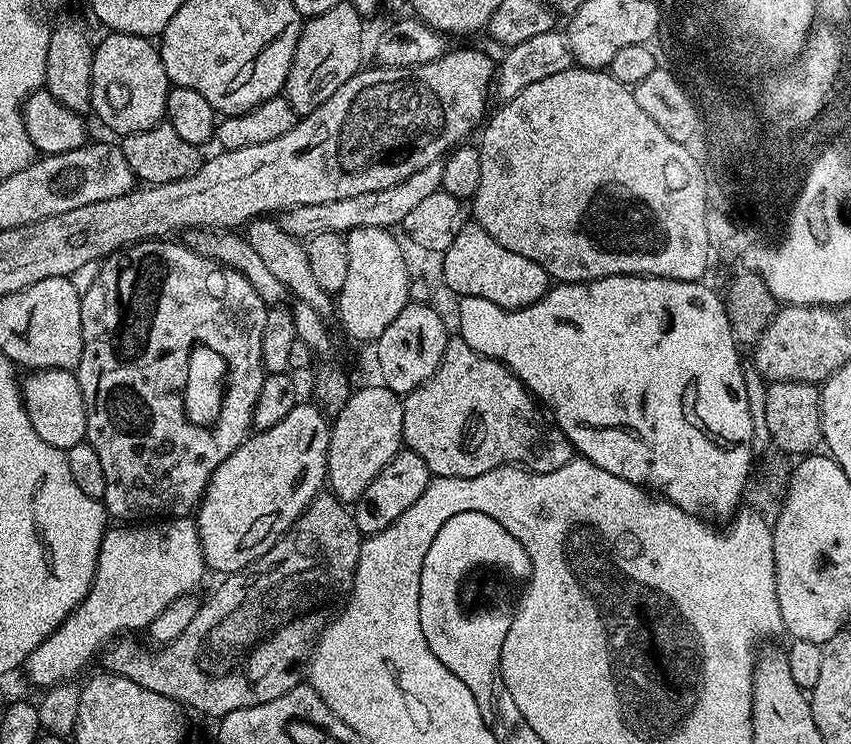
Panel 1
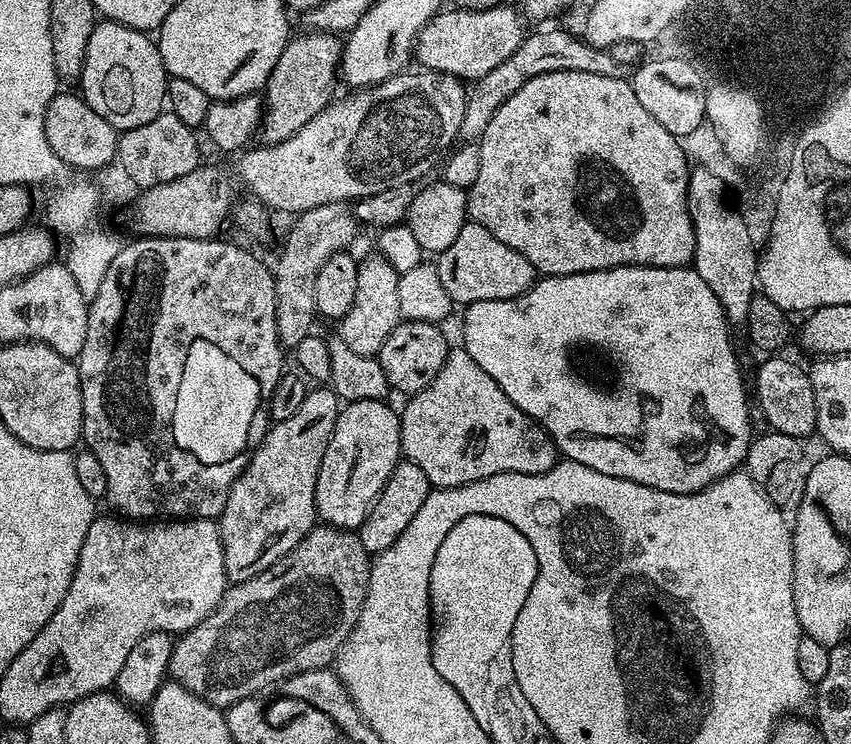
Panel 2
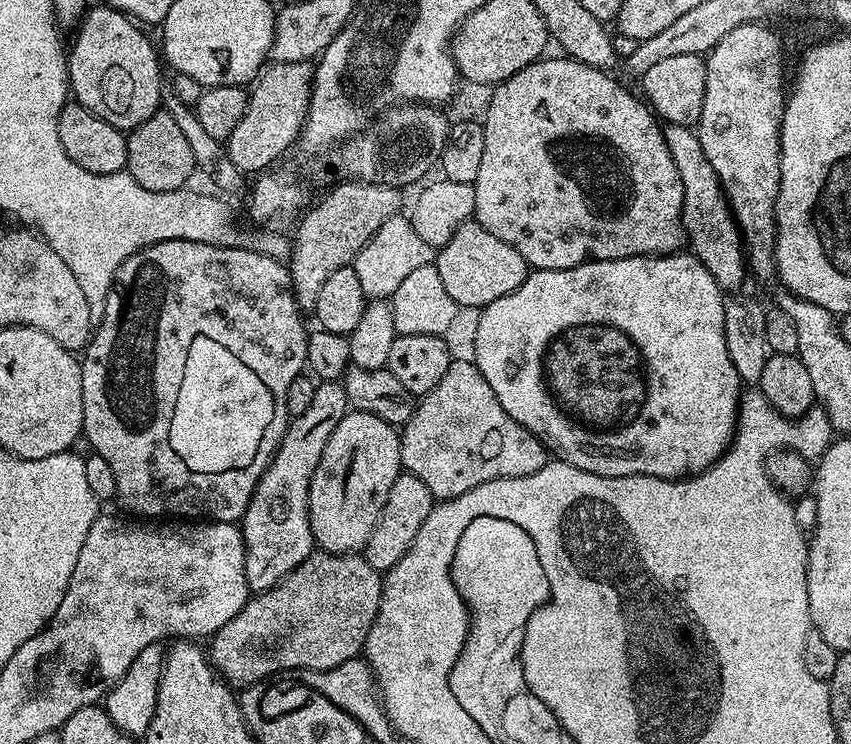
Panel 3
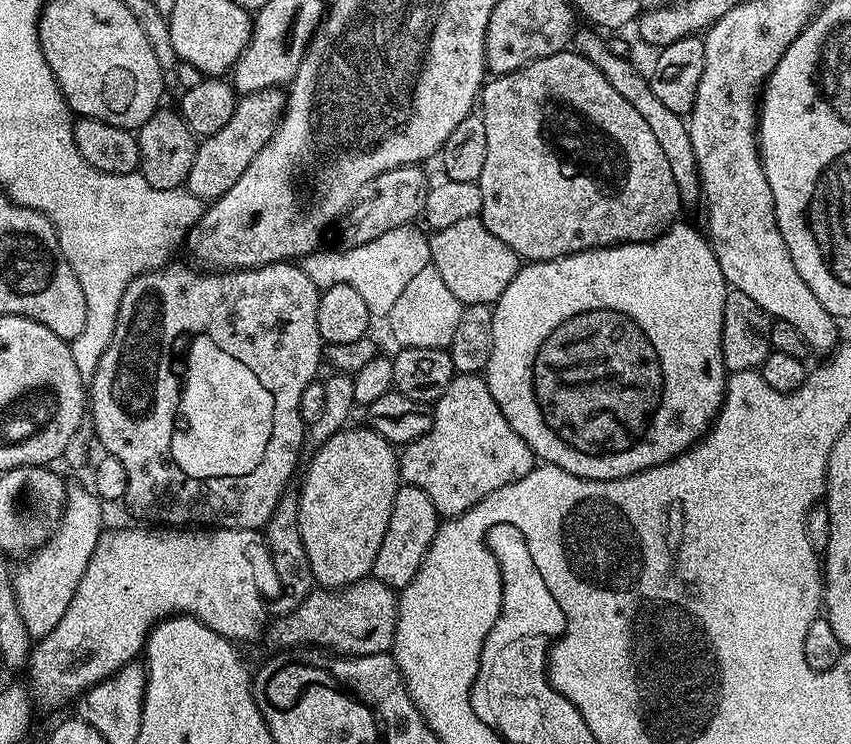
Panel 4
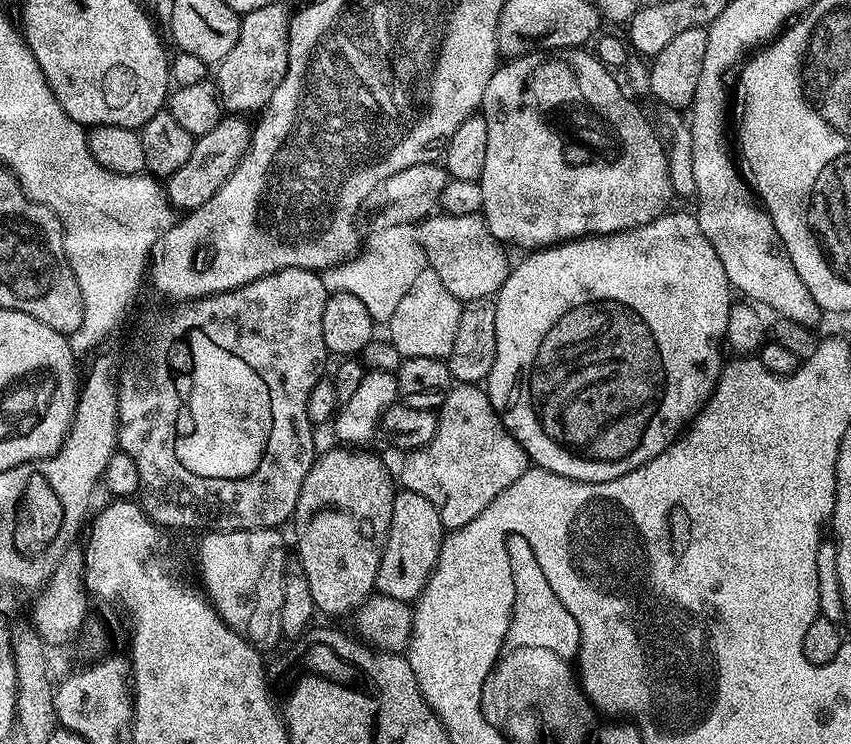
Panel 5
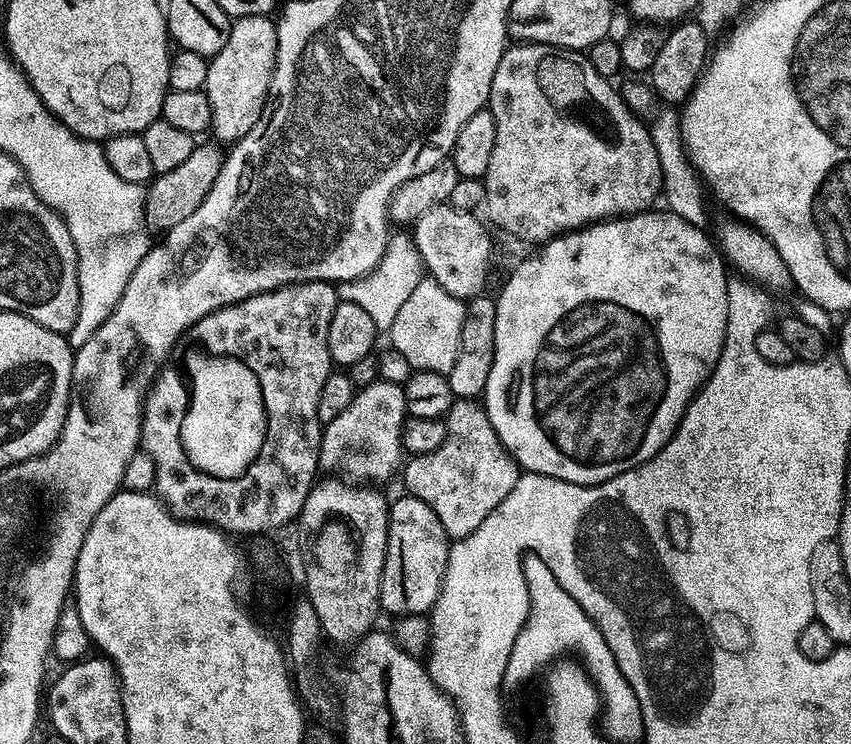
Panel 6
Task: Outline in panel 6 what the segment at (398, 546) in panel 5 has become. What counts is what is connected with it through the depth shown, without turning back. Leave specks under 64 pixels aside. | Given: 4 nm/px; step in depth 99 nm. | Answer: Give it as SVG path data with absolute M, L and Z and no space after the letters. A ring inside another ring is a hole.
M400 494L396 501L393 499L388 510L388 545L380 579L381 609L393 612L396 618L431 613L444 581L449 547L450 537L442 530L438 514L422 498Z

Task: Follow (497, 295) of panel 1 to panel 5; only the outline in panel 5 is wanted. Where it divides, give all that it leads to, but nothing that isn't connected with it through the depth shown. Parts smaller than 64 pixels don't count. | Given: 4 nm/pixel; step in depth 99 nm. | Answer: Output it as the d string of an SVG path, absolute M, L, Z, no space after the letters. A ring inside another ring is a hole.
M432 214L419 225L420 242L432 268L454 298L461 302L495 297L510 271L505 245L490 234L483 215L449 216Z

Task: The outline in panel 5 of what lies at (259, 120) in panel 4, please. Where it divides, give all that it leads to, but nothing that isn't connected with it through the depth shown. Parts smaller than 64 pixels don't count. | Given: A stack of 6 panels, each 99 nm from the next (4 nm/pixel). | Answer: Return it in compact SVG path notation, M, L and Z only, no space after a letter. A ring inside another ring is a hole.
M236 114L229 115L221 119L220 125L210 130L210 134L195 137L190 158L186 158L186 166L182 166L182 170L178 170L166 180L168 200L173 209L191 210L210 202L210 198L214 198L214 194L230 178L230 174L234 174L241 158L252 144L254 128L244 120L247 119Z

